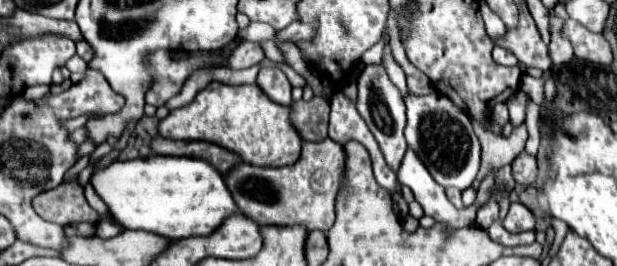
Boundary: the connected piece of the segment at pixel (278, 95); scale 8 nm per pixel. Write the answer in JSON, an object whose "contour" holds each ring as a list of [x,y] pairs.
{"contour":[[[262,68],[256,84],[264,94],[268,94],[268,98],[272,102],[282,104],[282,106],[288,106],[292,102],[292,98],[290,98],[292,86],[290,86],[290,82],[288,82],[288,78],[284,76],[282,70],[278,70],[278,68]]]}

